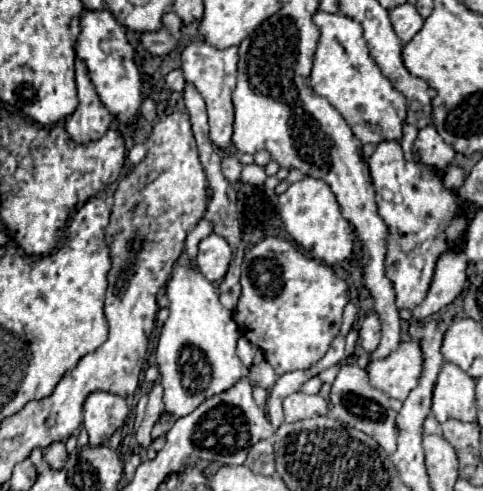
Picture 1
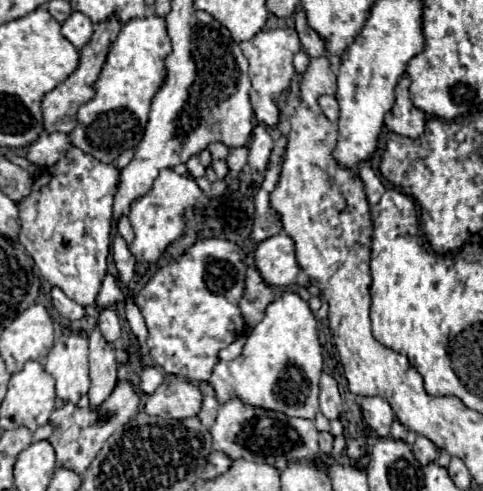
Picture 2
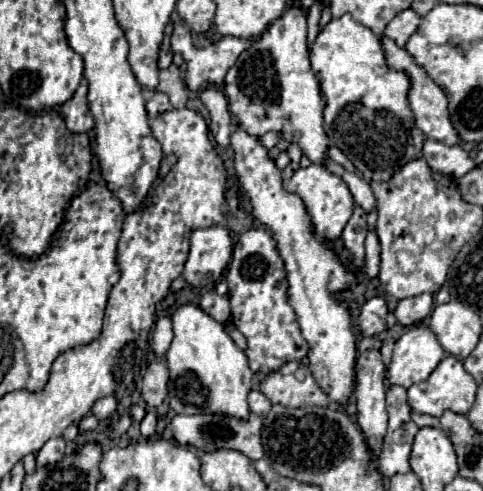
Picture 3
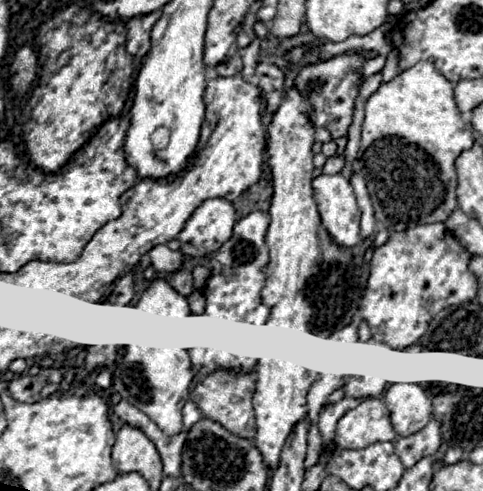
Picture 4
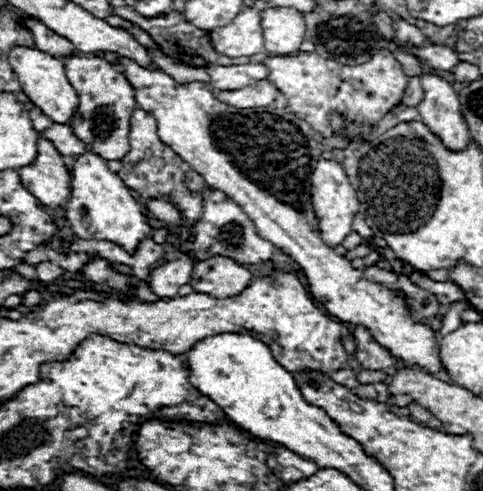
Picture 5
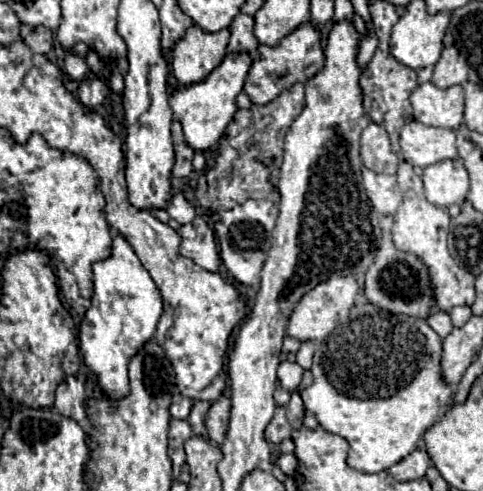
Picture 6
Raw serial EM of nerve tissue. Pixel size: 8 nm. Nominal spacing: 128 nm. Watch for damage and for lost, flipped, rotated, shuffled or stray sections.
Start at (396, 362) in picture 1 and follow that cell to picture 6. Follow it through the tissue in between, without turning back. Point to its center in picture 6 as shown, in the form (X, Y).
(423, 145)

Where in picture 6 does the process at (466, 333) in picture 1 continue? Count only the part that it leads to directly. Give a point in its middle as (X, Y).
(446, 182)

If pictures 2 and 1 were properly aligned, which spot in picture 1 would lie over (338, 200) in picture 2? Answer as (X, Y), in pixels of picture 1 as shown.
(153, 198)

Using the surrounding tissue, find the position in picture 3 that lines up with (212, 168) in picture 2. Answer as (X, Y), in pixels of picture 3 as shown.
(272, 167)

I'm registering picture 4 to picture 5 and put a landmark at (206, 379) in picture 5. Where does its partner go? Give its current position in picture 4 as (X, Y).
(129, 159)

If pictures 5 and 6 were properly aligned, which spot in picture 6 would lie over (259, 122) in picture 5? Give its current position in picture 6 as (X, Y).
(358, 200)

